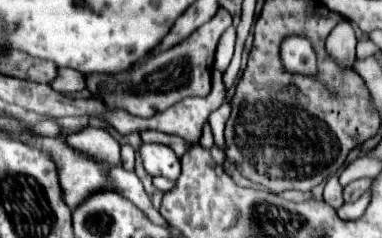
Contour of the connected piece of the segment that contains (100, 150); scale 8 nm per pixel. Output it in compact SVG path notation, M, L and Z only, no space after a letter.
M88 126L88 128L76 130L68 136L68 144L78 152L88 154L90 160L106 162L108 166L116 166L116 168L122 166L120 144L106 128Z

